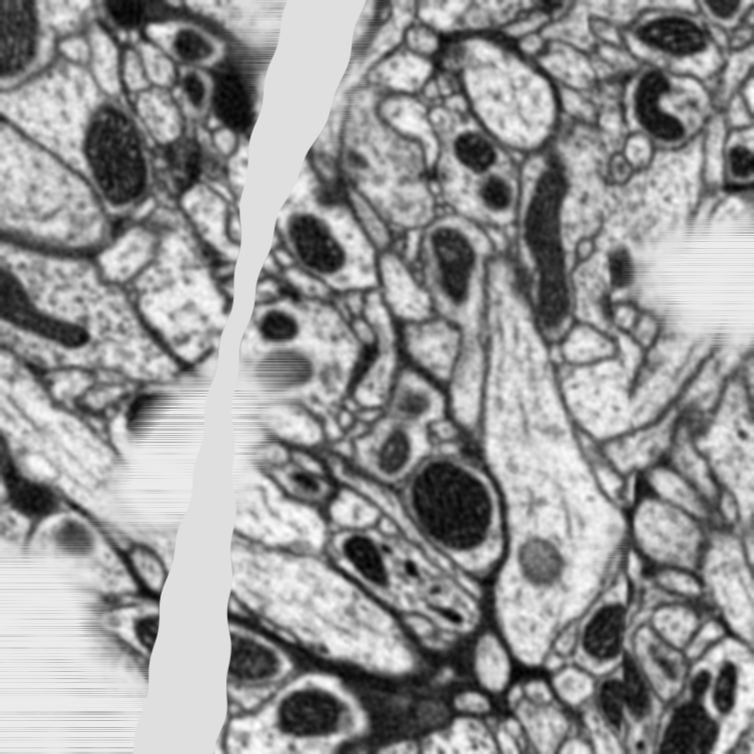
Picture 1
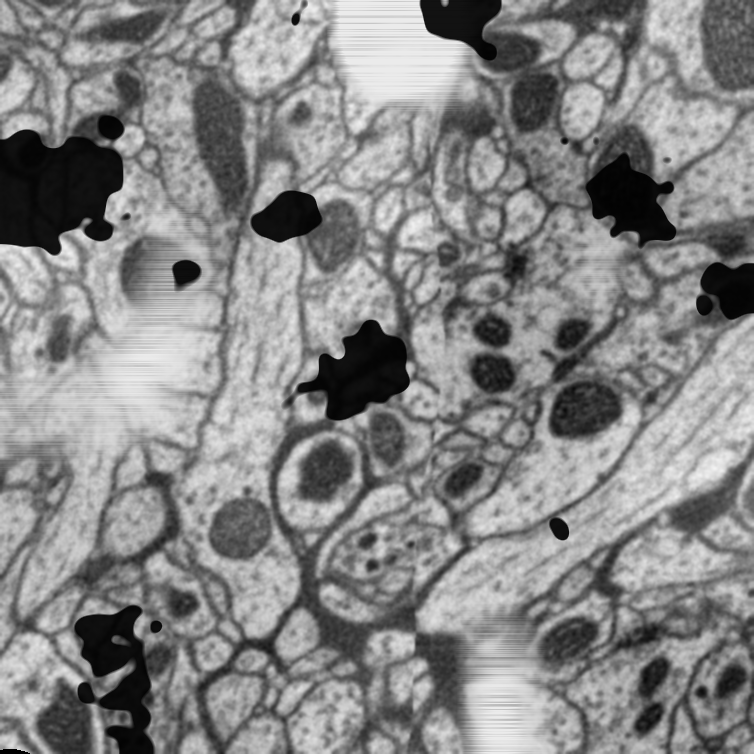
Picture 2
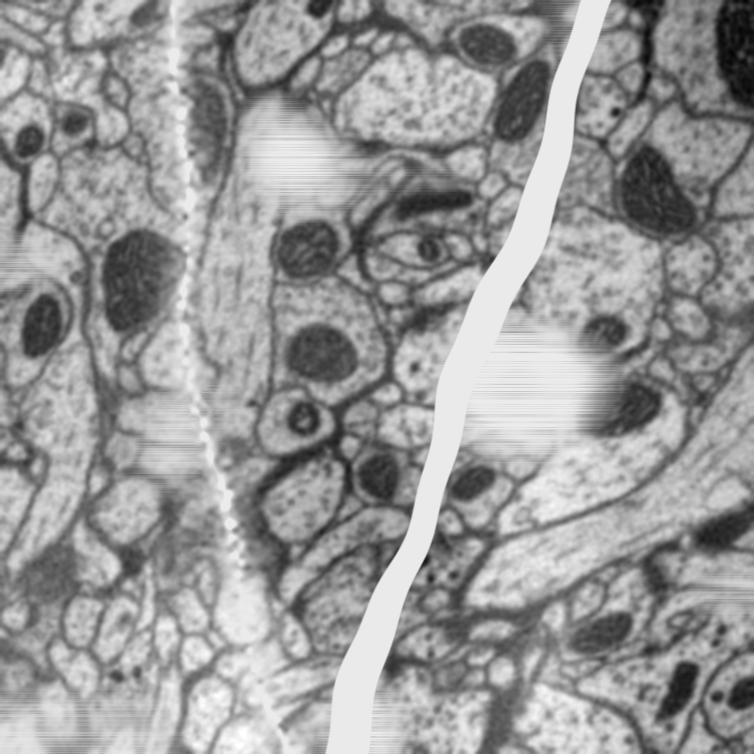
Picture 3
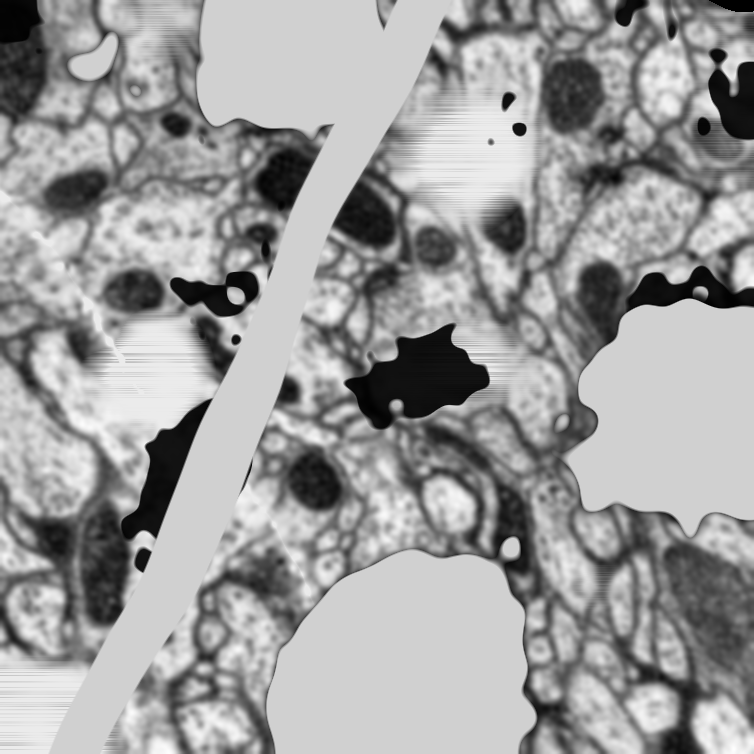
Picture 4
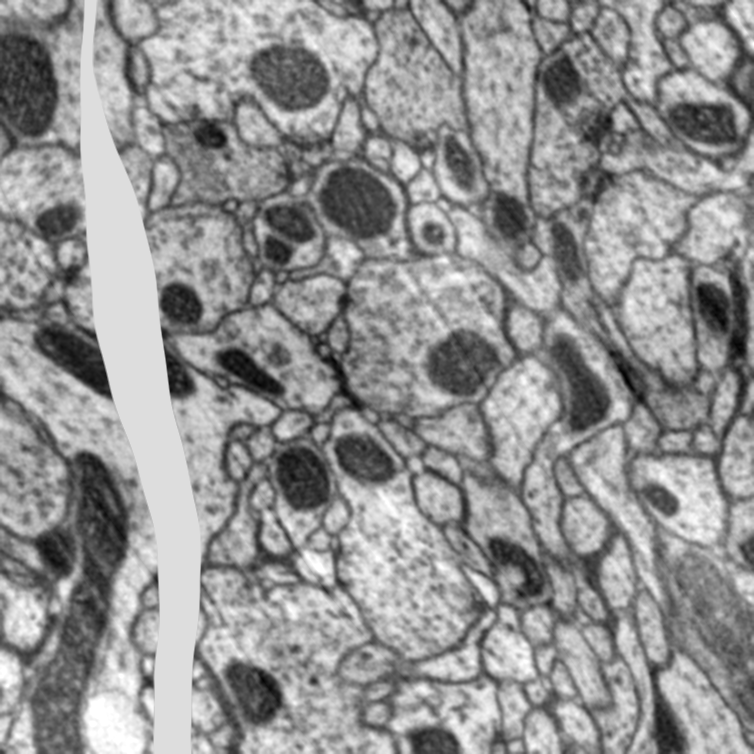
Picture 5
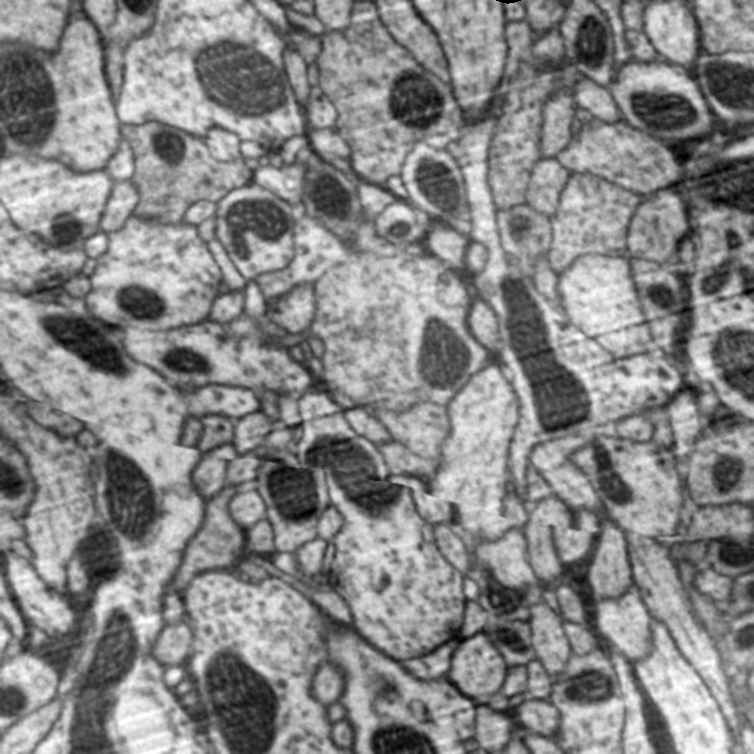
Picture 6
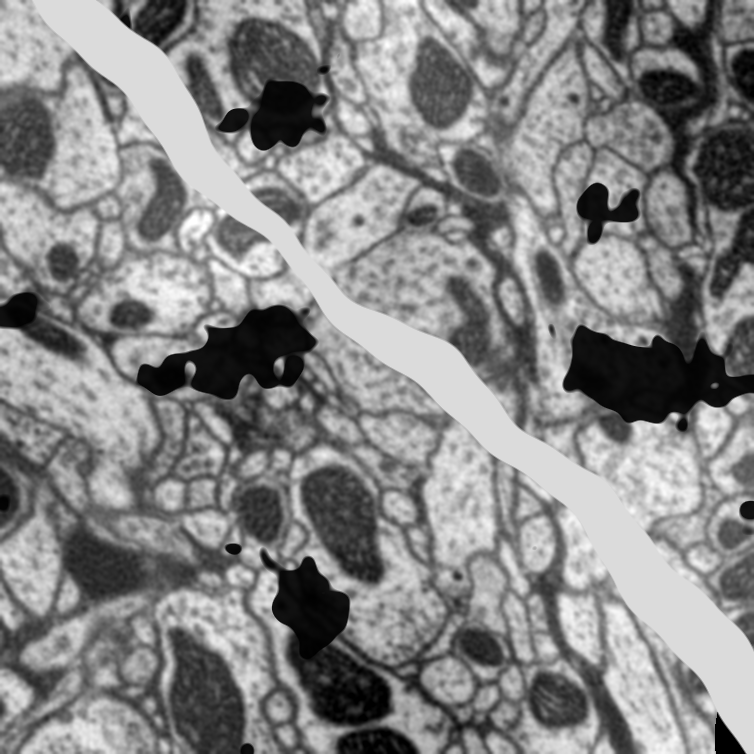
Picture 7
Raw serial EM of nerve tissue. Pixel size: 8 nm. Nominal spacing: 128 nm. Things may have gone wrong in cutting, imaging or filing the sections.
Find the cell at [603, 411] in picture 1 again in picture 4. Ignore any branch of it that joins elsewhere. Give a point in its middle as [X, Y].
[540, 397]

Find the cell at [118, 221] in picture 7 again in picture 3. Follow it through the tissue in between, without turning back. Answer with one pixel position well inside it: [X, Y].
[616, 144]

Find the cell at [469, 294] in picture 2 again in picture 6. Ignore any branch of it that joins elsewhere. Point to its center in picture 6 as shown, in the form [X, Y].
[295, 312]

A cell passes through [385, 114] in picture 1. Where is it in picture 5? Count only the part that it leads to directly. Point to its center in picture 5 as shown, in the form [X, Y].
[244, 40]

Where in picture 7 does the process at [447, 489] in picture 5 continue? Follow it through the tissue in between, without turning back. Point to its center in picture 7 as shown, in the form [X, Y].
[402, 507]

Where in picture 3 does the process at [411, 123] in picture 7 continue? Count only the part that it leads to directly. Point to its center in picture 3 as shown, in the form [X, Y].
[334, 74]

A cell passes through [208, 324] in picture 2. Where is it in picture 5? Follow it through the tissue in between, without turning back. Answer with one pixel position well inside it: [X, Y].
[526, 328]

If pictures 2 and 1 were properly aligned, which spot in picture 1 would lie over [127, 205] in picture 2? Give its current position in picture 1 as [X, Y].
[638, 204]

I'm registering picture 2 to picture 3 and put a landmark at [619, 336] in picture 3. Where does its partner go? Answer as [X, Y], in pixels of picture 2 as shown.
[591, 331]

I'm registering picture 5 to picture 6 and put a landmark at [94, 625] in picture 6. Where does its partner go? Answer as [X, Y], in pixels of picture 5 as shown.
[56, 625]

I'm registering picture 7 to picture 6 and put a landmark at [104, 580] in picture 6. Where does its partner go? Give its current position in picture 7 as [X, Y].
[84, 586]

